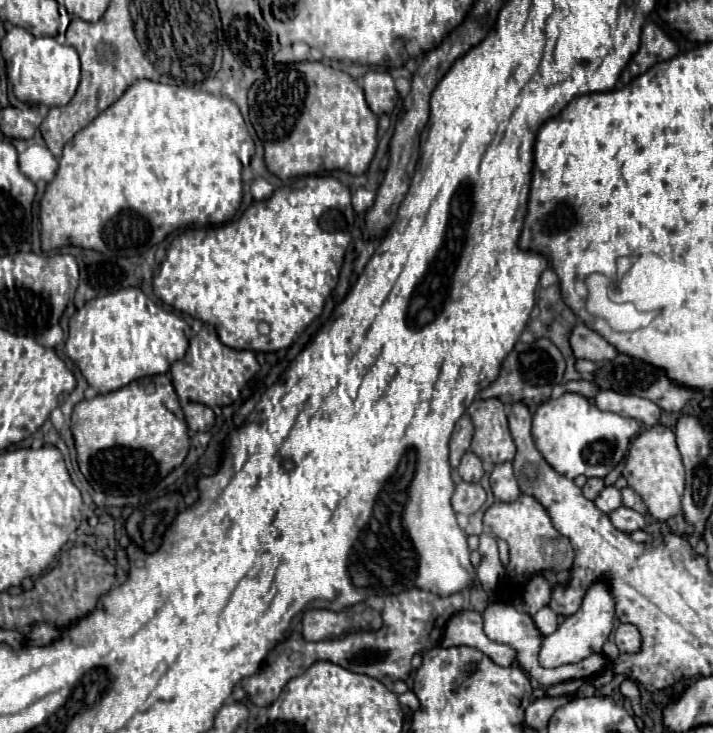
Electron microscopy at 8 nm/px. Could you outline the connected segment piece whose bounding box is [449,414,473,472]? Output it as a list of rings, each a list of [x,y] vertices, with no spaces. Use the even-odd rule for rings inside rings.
[[[463,414],[453,430],[453,436],[451,436],[451,444],[449,444],[449,450],[451,450],[451,468],[453,472],[457,470],[463,454],[469,450],[471,446],[471,438],[473,438],[473,422],[469,418],[469,414]]]

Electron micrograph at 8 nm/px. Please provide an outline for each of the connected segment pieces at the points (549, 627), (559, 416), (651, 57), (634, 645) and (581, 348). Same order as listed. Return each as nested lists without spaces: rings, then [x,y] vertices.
[[[543,606],[543,610],[537,612],[537,628],[541,630],[543,636],[555,632],[557,624],[559,624],[559,622],[557,622],[557,614],[555,614],[549,606]]]
[[[575,392],[543,402],[533,414],[533,440],[543,458],[567,478],[605,478],[629,452],[631,438],[639,434],[635,418],[623,418],[615,412],[603,412]]]
[[[647,22],[641,32],[641,46],[639,46],[637,54],[631,58],[631,62],[627,64],[627,72],[631,76],[645,74],[645,70],[649,70],[649,66],[653,66],[661,60],[669,60],[669,58],[677,56],[677,52],[679,52],[677,42],[671,40],[655,22]]]
[[[619,624],[613,640],[621,652],[637,652],[641,646],[639,630],[633,624]]]
[[[577,322],[575,330],[571,332],[571,348],[575,358],[587,358],[593,362],[605,362],[619,354],[613,344],[609,344],[595,330],[587,328],[583,322]]]

